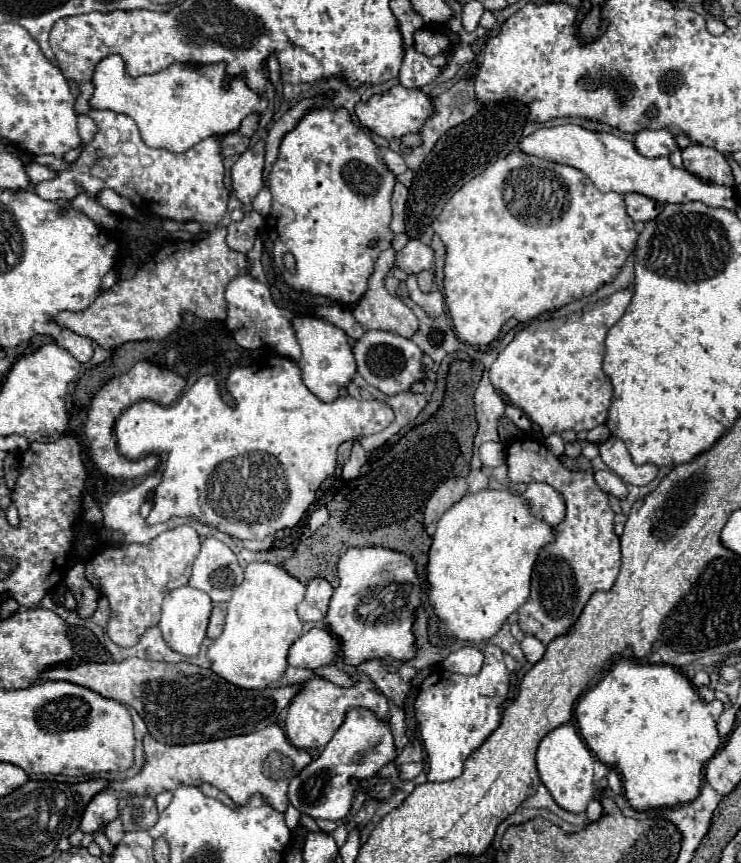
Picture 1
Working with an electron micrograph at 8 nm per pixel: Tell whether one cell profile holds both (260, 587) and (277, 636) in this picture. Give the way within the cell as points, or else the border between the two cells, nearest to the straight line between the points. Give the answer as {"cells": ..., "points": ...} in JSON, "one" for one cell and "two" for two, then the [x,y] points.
{"cells":"one","points":[[278,612]]}

